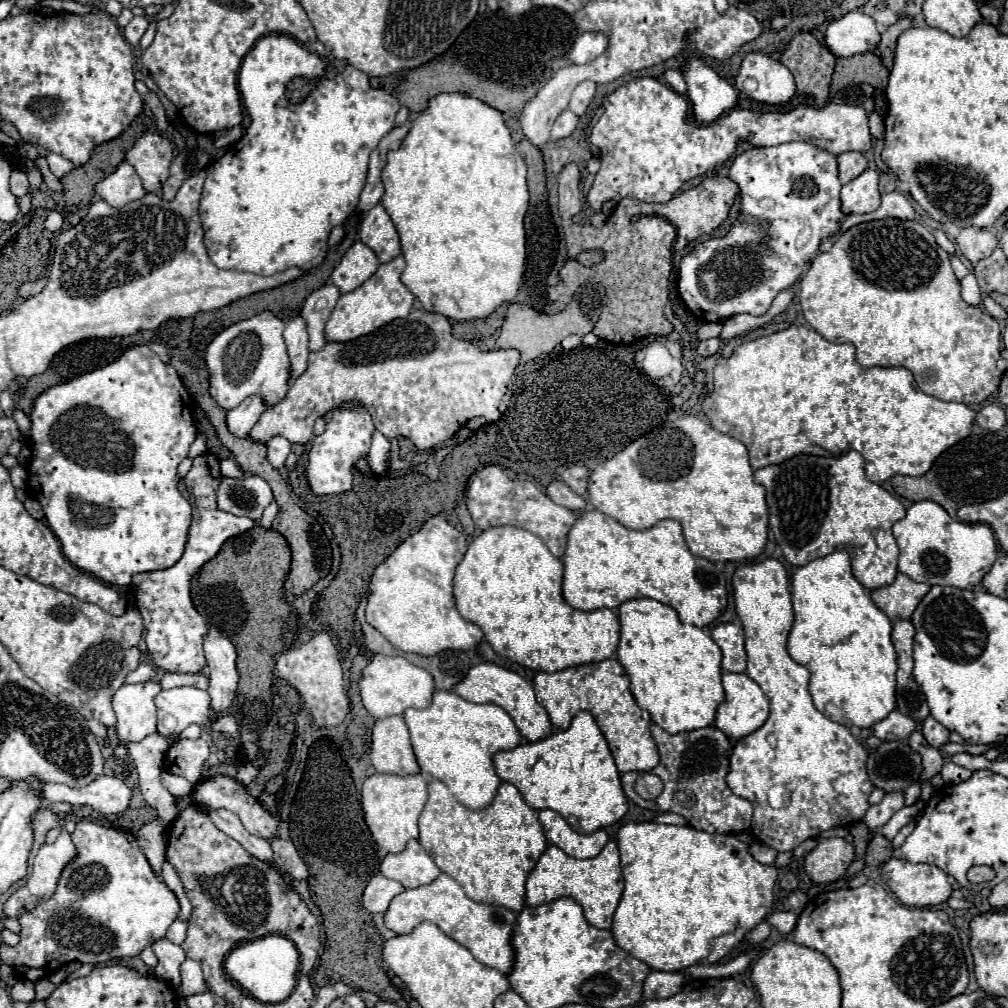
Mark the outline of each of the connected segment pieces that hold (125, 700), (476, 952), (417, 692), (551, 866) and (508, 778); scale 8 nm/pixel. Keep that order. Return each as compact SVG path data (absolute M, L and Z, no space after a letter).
M146 681L140 685L122 685L114 697L114 713L118 719L116 735L120 745L114 749L114 757L126 759L126 743L140 741L156 731L156 705L154 697L162 691L158 681Z
M440 875L430 885L422 885L416 889L406 889L404 893L396 895L384 915L384 923L388 929L392 929L398 935L408 935L414 931L416 925L430 921L438 925L448 937L464 945L476 961L480 961L486 967L498 969L500 973L508 975L514 967L514 947L512 947L512 931L516 925L516 913L504 907L492 907L484 903L476 903L470 897L466 897L464 889L458 881L454 881L450 875Z
M374 655L374 659L366 665L360 679L360 697L368 713L376 719L386 719L392 715L404 715L406 709L424 709L432 703L434 695L434 679L428 671L412 665L404 657L386 657Z
M608 841L598 857L592 859L574 859L566 855L560 847L550 845L526 881L526 905L538 907L544 903L552 903L560 897L572 897L584 909L584 917L590 925L598 929L610 929L614 911L620 903L624 891L624 879L620 869L620 853L614 841Z
M588 711L578 713L566 731L554 731L542 741L496 753L494 767L502 781L518 787L528 807L552 809L584 835L618 823L628 811L628 799L612 753Z

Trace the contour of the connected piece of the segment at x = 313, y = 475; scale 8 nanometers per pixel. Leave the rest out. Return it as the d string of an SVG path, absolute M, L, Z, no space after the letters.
M356 401L340 403L338 407L334 407L324 415L324 421L326 421L324 433L312 439L306 465L306 479L310 483L312 493L316 495L346 493L352 489L352 469L356 461L364 459L370 449L374 423L372 417L368 415L368 409Z

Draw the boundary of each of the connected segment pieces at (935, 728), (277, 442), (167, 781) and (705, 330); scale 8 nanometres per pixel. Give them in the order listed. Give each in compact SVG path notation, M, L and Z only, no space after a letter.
M928 715L928 719L924 719L924 723L922 723L922 735L926 737L926 741L932 745L932 747L936 747L936 749L940 749L940 747L944 747L950 739L950 731L942 725L942 723L938 723L932 715Z
M274 435L272 439L268 439L268 461L278 469L284 465L288 453L290 453L290 443L288 439L280 437L280 435Z
M162 773L162 783L164 787L174 795L174 797L184 797L192 791L192 783L186 781L180 775L172 775L172 773Z
M704 323L700 325L700 329L696 331L696 337L702 339L710 339L710 337L718 337L722 331L722 323Z

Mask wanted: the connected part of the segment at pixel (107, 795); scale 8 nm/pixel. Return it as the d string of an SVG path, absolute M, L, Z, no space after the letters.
M100 775L82 789L54 783L46 783L40 787L44 791L44 799L56 799L56 803L66 801L70 805L88 805L104 815L122 813L132 799L130 787L122 779L110 775Z

